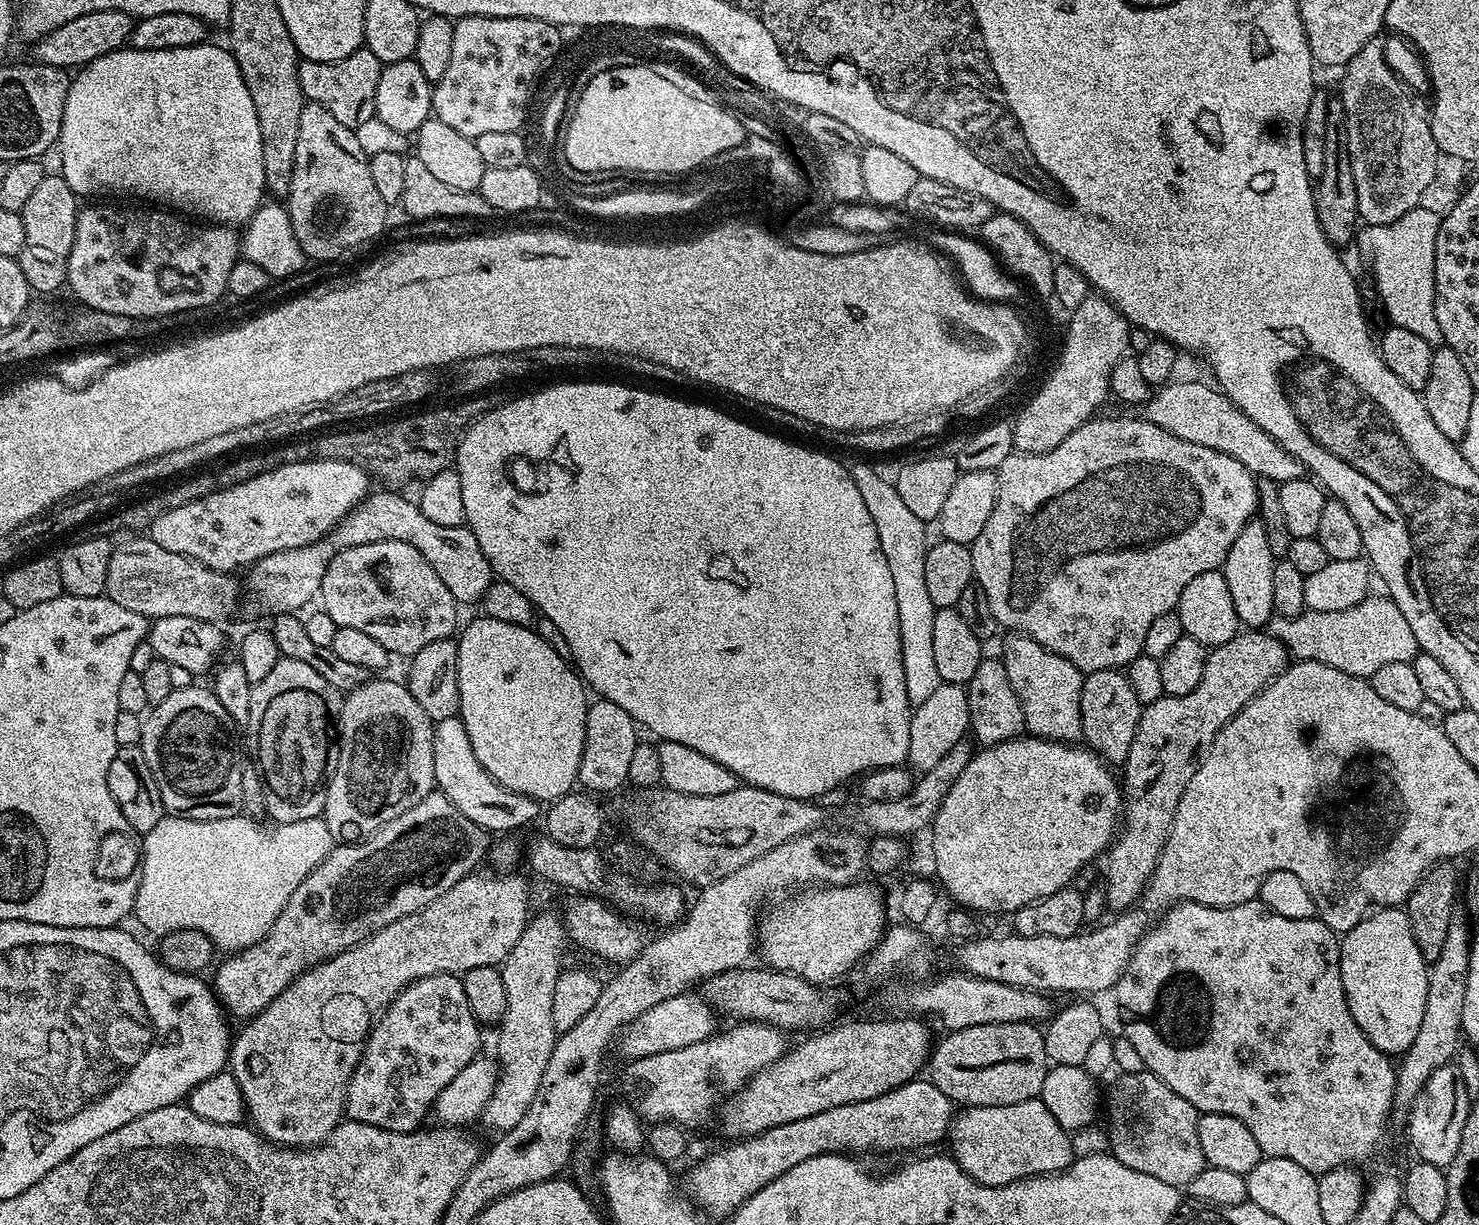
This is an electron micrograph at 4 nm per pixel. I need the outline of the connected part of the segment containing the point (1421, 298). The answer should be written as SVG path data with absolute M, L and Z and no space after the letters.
M1421 206L1402 214L1389 224L1370 224L1357 231L1354 240L1366 255L1372 259L1372 280L1376 283L1376 292L1384 303L1384 312L1391 323L1402 330L1411 330L1413 334L1422 334L1426 342L1433 346L1443 341L1444 335L1438 326L1438 314L1434 314L1434 246L1440 229L1441 213L1432 208Z

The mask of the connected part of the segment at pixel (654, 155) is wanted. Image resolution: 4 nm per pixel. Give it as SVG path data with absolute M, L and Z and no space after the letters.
M638 63L638 64L634 64L634 65L622 66L621 68L608 69L604 73L598 74L596 77L590 78L589 84L586 87L579 89L578 95L575 97L575 100L574 100L574 107L571 109L570 115L567 117L566 127L563 129L563 132L562 132L562 146L563 146L563 142L564 142L564 153L562 153L563 159L568 160L570 162L570 165L574 166L575 169L582 170L584 172L618 171L621 174L627 174L627 172L688 172L691 170L691 168L698 167L699 164L705 163L705 165L707 165L714 158L714 156L716 154L718 154L719 151L728 150L731 147L737 146L738 143L742 142L744 135L746 133L746 128L745 127L743 128L743 126L740 125L740 120L738 117L731 116L730 113L732 113L732 112L729 111L729 109L727 107L721 106L722 108L719 108L718 105L711 104L711 102L708 100L699 100L698 97L691 96L691 94L688 93L686 89L679 88L679 86L676 85L674 81L667 80L667 78L664 77L662 73L655 72L654 69L648 68L648 67L652 67L652 66L645 66L643 63Z

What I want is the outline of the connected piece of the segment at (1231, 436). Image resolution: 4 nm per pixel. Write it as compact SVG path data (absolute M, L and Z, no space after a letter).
M1173 379L1157 387L1149 395L1142 406L1143 419L1154 422L1154 426L1162 426L1162 430L1186 442L1194 442L1194 446L1210 446L1210 450L1238 458L1238 462L1242 462L1242 466L1246 466L1261 481L1281 485L1288 480L1299 480L1305 475L1304 465L1290 455L1273 436L1266 434L1262 426L1255 424L1219 387L1211 383L1203 384L1200 380L1180 379Z

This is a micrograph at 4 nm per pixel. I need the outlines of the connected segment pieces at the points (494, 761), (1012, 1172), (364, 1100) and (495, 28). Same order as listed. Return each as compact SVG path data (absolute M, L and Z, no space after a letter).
M477 615L477 620L472 620L463 628L458 636L458 694L460 695L460 721L466 726L466 734L470 734L470 746L474 746L474 756L502 786L514 790L518 794L526 794L530 798L541 802L560 800L564 795L577 787L578 766L582 762L582 750L586 742L586 714L590 703L586 685L580 679L580 673L567 659L558 656L554 647L539 636L532 628L514 626L510 622L498 622L498 618Z
M1040 1098L1014 1102L1014 1106L964 1108L950 1129L950 1155L972 1180L991 1188L1031 1176L1051 1176L1073 1162L1072 1138Z
M443 972L426 978L418 978L400 991L392 1003L380 1013L368 1033L364 1055L348 1083L344 1110L349 1120L366 1122L366 1126L378 1126L391 1132L414 1132L429 1118L436 1099L458 1072L471 1060L479 1057L481 1025L467 1004L464 981L459 975Z
M462 16L454 23L454 50L450 53L446 74L435 81L432 90L432 107L435 119L458 130L458 134L475 138L478 134L502 134L505 128L520 124L520 108L524 108L524 92L528 92L528 80L538 74L540 64L554 50L560 52L561 29L538 18L486 18Z

